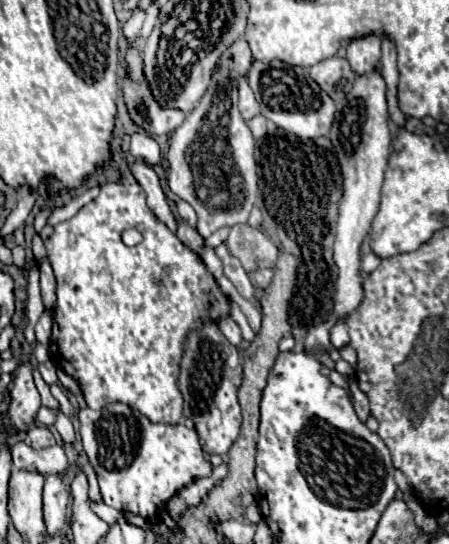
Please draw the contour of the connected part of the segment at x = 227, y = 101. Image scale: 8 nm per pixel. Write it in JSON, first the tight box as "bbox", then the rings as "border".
{"bbox":[168,38,258,238],"border":[[[238,38],[220,58],[210,86],[184,124],[170,138],[168,184],[174,194],[186,200],[198,214],[198,232],[208,238],[222,226],[244,224],[258,196],[254,162],[256,142],[238,110],[238,78],[244,78],[252,64],[252,52],[244,38]]]}

